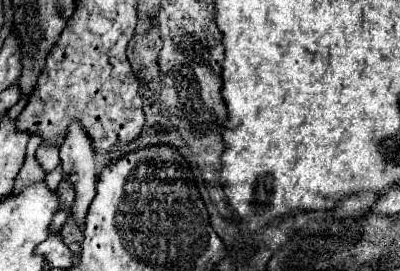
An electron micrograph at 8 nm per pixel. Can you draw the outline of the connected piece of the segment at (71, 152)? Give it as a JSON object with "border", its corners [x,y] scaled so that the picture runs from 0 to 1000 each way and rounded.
{"border":[[[183,443],[168,465],[168,494],[153,531],[153,598],[158,598],[163,649],[188,679],[188,701],[193,701],[183,804],[203,827],[213,812],[218,768],[238,723],[243,635],[233,613],[228,509],[193,443]]]}

